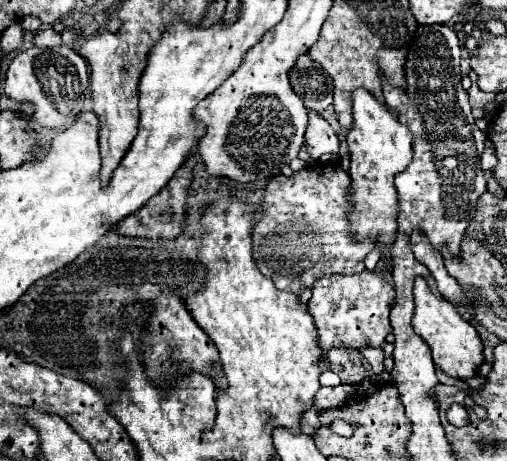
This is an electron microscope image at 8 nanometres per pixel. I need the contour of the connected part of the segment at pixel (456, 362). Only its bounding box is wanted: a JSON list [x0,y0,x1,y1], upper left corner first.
[412,276,484,378]

